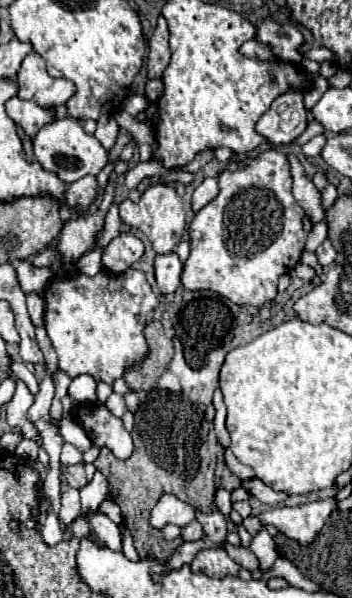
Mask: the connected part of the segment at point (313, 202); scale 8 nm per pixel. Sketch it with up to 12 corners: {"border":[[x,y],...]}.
{"border":[[294,153],[288,155],[294,199],[312,219],[324,219],[320,191],[306,177]]}

